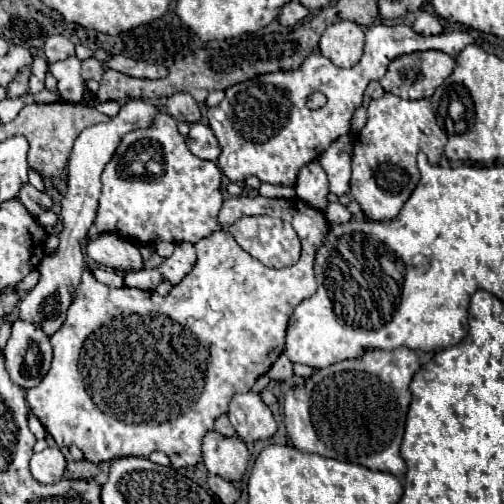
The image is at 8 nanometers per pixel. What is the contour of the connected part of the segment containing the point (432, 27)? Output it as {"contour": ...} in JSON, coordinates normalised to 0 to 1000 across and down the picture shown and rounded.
{"contour":[[[833,22],[833,26],[829,26],[817,58],[821,58],[825,65],[833,65],[833,69],[873,69],[873,65],[877,65],[873,42],[869,42],[857,26],[849,26],[849,22]]]}

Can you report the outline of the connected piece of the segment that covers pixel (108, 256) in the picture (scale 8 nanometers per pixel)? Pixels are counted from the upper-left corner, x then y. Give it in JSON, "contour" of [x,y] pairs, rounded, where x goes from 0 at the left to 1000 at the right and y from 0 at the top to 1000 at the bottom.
{"contour":[[[202,466],[190,478],[175,478],[171,502],[190,522],[234,538],[274,538],[286,530],[286,514],[274,490],[226,466]]]}

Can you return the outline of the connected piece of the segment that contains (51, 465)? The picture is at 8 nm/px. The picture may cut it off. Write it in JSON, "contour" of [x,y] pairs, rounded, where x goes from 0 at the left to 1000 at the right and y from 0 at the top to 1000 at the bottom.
{"contour":[[[95,887],[83,899],[67,899],[60,915],[63,946],[79,958],[115,958],[131,931],[131,907],[115,887]]]}

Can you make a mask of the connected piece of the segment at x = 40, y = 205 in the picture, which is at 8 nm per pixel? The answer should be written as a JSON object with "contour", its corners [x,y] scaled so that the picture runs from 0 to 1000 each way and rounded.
{"contour":[[[60,363],[40,375],[36,395],[56,411],[56,419],[60,419],[67,431],[75,431],[79,423],[103,415],[103,395],[99,395],[99,387],[95,387],[95,383],[79,383],[79,379],[75,379],[71,371],[63,371]]]}

